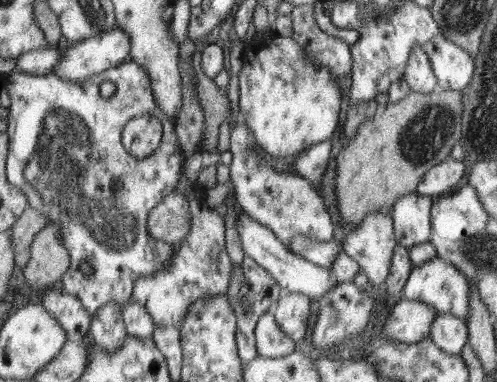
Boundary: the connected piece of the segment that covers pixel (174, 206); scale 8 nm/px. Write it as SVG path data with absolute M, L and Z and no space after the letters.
M172 192L151 212L151 236L167 244L180 244L191 232L191 221L186 195Z

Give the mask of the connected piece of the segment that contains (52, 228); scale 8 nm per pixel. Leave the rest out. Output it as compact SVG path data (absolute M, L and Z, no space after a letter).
M50 222L34 238L30 260L23 269L26 283L40 288L56 287L70 268L71 260L64 246L62 226Z

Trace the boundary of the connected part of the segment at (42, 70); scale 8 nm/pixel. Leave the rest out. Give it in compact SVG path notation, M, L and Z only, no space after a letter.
M64 44L25 52L16 58L16 69L32 75L50 74L54 64L62 60Z

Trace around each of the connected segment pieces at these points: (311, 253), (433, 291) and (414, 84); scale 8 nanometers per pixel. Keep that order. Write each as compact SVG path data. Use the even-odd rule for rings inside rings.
M304 237L294 239L285 247L298 256L306 257L313 264L329 269L331 269L334 257L343 250L342 244L337 244L333 239L329 242L319 242L314 238L304 240Z
M436 256L434 259L427 260L427 263L412 268L411 275L404 286L402 298L430 304L432 308L436 308L436 313L439 315L452 315L466 323L470 312L471 285L454 265Z
M418 44L412 48L403 78L414 92L431 93L438 89L438 81L435 80L436 75L430 65L430 59Z

